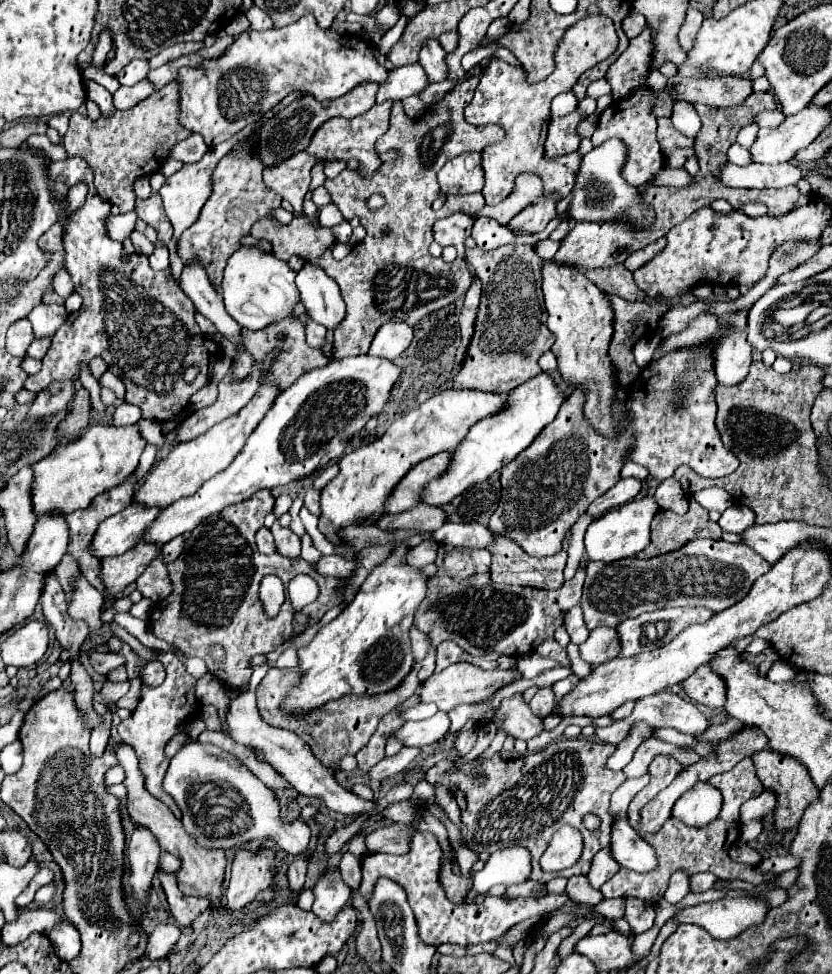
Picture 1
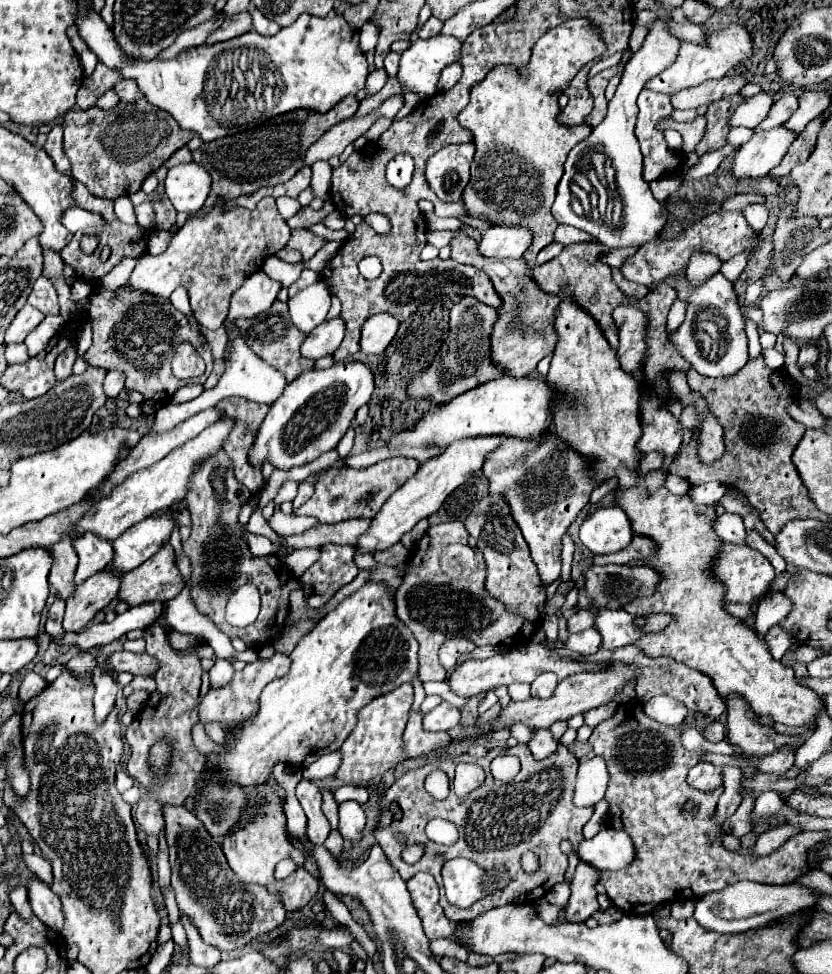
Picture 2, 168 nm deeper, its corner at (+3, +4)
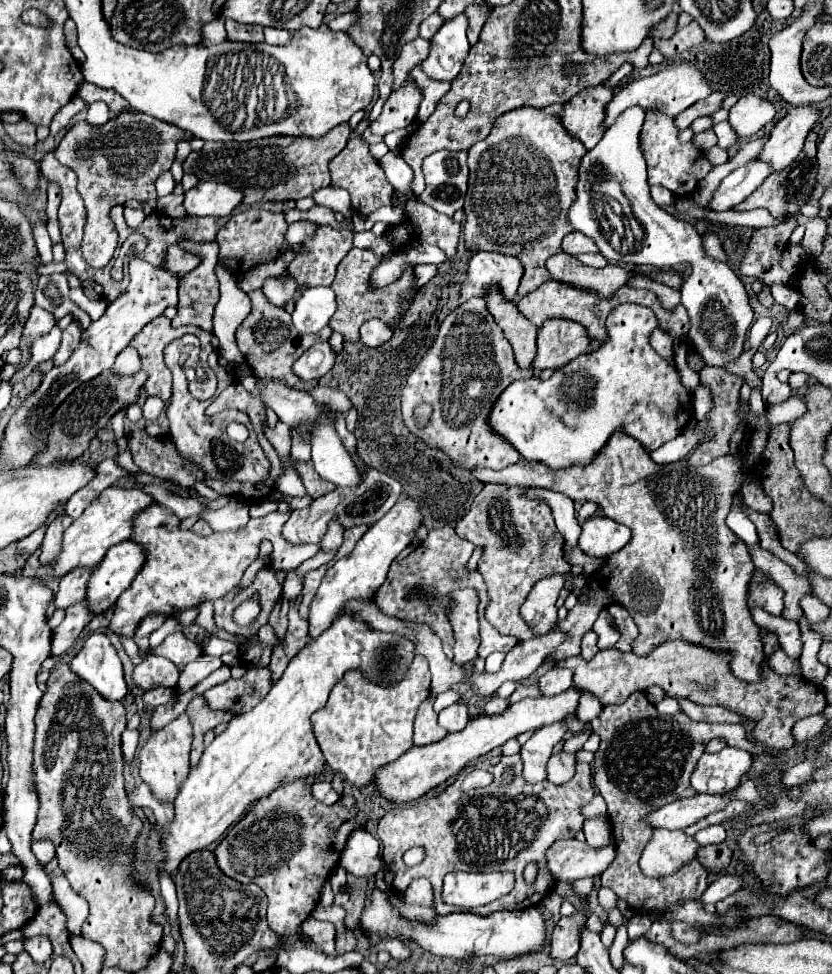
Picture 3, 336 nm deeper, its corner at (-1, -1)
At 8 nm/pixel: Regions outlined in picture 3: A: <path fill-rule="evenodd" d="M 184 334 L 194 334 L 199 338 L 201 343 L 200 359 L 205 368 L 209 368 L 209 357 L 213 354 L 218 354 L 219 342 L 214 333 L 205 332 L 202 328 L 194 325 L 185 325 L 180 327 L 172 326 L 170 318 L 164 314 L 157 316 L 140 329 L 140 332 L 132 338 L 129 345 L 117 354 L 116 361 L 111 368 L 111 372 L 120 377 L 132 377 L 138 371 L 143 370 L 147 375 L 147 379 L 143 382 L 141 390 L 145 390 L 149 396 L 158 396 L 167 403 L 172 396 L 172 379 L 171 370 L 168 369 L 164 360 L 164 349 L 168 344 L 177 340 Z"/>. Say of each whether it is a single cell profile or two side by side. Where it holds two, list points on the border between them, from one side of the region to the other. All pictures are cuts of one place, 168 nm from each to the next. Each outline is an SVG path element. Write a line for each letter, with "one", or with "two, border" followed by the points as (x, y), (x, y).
A: two, border (128, 345), (131, 345), (136, 350), (140, 359), (141, 369)

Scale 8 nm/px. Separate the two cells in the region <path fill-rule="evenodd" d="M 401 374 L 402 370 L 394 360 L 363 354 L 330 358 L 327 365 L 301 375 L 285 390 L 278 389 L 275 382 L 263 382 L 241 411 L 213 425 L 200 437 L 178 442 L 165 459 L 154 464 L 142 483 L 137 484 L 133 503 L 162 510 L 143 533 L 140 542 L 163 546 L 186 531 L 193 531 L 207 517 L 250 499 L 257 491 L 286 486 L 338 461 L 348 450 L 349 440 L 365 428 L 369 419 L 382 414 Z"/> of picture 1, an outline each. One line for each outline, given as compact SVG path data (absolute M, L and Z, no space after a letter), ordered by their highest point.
M363 354L330 358L324 367L301 375L291 387L278 393L271 409L231 465L206 481L194 495L162 509L140 542L163 546L186 531L193 531L207 517L250 499L257 491L286 486L338 461L348 450L349 440L365 428L369 419L382 414L401 374L394 360Z
M263 382L241 411L227 417L221 423L213 425L200 437L195 437L190 441L178 442L165 459L161 459L154 464L154 467L145 475L142 483L137 484L137 492L134 492L133 503L140 503L144 504L145 507L156 507L162 510L179 499L194 495L206 481L211 480L214 475L222 473L228 465L231 465L235 456L238 456L238 453L243 450L248 437L255 432L259 422L263 421L267 411L271 409L280 391L281 389L278 389L275 382Z

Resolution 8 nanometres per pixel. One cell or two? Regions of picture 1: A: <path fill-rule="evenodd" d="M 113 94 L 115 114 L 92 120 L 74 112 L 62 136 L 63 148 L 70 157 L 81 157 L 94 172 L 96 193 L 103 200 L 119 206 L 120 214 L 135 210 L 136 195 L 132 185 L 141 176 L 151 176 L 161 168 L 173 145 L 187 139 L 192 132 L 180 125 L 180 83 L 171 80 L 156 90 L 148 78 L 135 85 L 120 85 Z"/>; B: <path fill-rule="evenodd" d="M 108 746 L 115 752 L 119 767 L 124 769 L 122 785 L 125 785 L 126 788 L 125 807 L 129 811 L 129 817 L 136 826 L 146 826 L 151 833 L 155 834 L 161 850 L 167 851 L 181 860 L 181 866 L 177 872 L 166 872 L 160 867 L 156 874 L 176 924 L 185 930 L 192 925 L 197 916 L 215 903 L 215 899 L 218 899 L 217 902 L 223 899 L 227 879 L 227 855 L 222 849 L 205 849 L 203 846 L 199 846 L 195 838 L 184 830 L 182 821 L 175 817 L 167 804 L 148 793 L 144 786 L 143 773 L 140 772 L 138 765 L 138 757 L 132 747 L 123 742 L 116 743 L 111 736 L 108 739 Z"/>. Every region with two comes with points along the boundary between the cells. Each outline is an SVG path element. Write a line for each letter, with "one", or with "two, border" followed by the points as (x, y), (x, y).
A: two, border (156, 91), (129, 108), (116, 110)
B: two, border (176, 872), (177, 886), (183, 892), (196, 896), (205, 895), (212, 903)

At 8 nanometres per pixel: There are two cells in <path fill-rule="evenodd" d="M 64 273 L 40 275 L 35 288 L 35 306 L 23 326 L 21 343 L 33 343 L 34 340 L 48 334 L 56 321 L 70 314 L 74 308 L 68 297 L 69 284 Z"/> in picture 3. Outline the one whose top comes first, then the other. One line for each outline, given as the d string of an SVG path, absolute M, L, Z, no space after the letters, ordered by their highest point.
M64 273L40 275L35 288L35 306L43 308L57 321L70 314L74 308L68 297L69 284Z
M33 306L29 318L26 319L23 326L20 337L21 343L33 343L37 338L48 334L56 325L56 321L52 314L49 314L43 308Z

